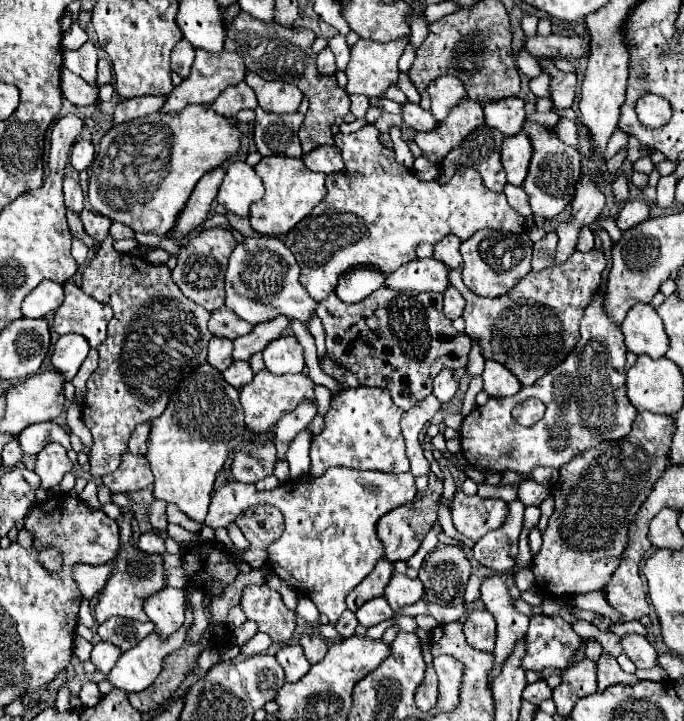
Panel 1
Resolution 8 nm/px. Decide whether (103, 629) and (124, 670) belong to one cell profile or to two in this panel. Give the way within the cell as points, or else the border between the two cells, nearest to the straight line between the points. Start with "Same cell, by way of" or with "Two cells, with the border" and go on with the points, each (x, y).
Two cells, with the border (123, 653), (126, 650), (133, 648), (136, 644), (138, 644), (138, 642), (140, 642), (140, 640), (143, 640), (148, 634), (154, 634)

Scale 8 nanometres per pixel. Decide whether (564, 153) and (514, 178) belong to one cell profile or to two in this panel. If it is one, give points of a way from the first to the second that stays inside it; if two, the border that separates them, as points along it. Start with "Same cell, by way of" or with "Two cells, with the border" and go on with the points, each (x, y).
Two cells, with the border (522, 187), (523, 181), (526, 179), (527, 169), (529, 168), (531, 160), (531, 144), (528, 135), (526, 134), (526, 132), (524, 132), (523, 129)

